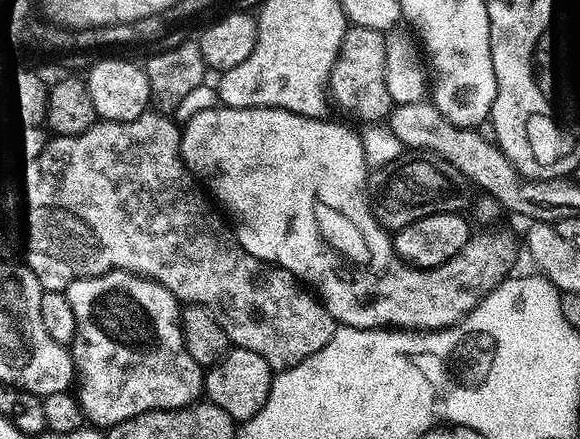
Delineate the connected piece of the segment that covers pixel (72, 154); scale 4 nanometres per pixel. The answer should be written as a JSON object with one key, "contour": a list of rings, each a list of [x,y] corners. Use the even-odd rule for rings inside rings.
{"contour":[[[149,111],[133,121],[101,120],[90,126],[85,133],[79,133],[76,137],[57,136],[51,142],[52,157],[48,157],[48,161],[40,161],[40,165],[44,165],[44,173],[40,173],[40,177],[36,177],[36,181],[32,181],[32,249],[22,249],[23,264],[36,272],[40,284],[48,291],[67,290],[68,285],[78,279],[97,277],[103,273],[109,273],[112,269],[125,269],[128,273],[151,277],[153,281],[157,281],[162,287],[171,291],[181,302],[205,305],[216,316],[233,346],[249,349],[262,355],[262,359],[266,359],[266,363],[273,371],[283,371],[302,363],[302,359],[310,359],[310,355],[322,351],[322,347],[326,347],[326,343],[330,343],[334,331],[338,328],[338,322],[332,318],[330,311],[320,302],[319,297],[309,292],[294,275],[290,275],[290,271],[286,271],[273,262],[263,261],[250,255],[250,251],[246,251],[242,247],[242,243],[238,243],[233,226],[221,216],[217,206],[210,200],[209,194],[201,188],[197,178],[192,176],[188,166],[180,158],[182,129],[179,124],[175,125],[168,117],[171,116],[160,111]],[[40,237],[44,237],[44,241],[48,241],[48,249],[44,249],[44,245],[36,245],[36,241],[40,241]]]}

